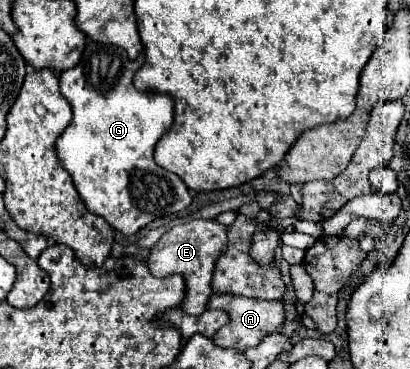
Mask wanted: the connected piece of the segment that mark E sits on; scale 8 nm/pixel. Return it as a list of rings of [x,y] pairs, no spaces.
[[[207,219],[189,221],[189,223],[177,225],[171,231],[167,231],[151,247],[147,267],[153,277],[167,277],[167,273],[179,273],[185,279],[185,299],[183,299],[181,307],[185,313],[199,315],[205,311],[207,299],[213,293],[211,275],[213,275],[213,267],[219,257],[219,251],[225,247],[225,243],[227,243],[225,227],[219,225],[217,221],[207,221]]]

